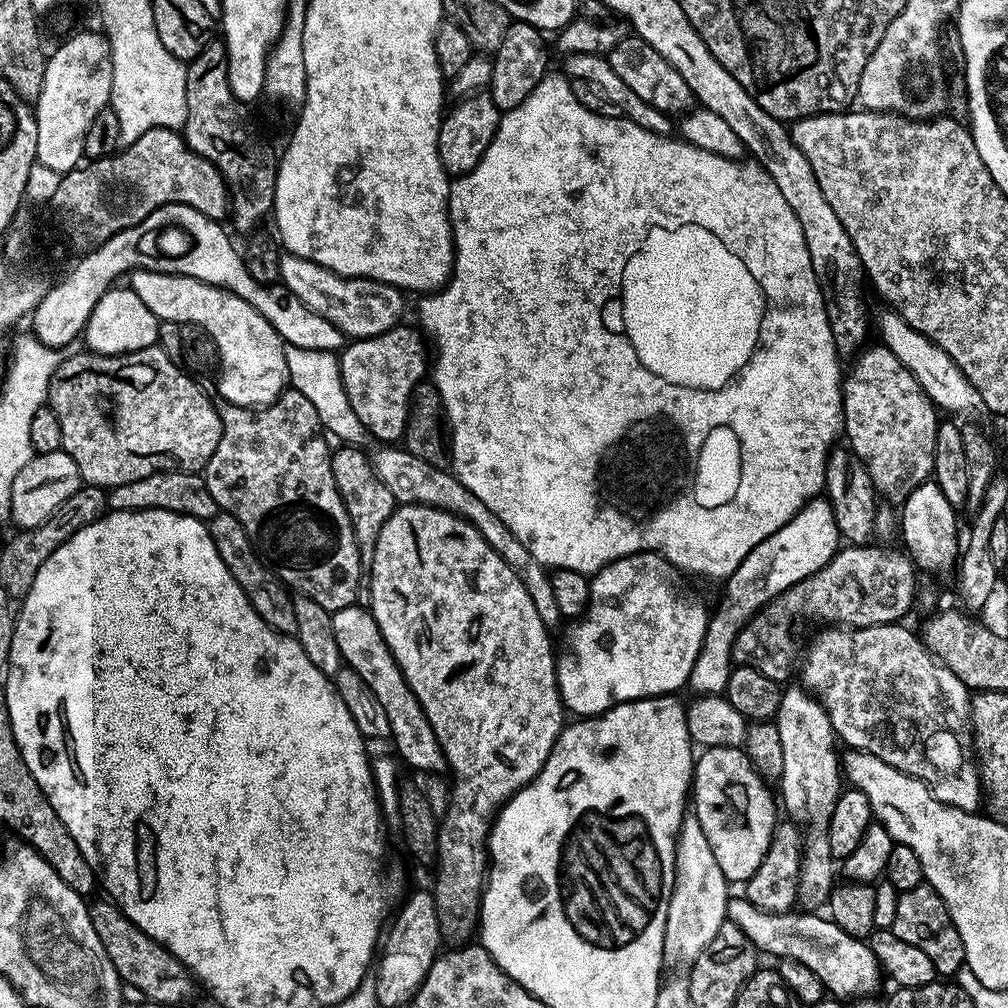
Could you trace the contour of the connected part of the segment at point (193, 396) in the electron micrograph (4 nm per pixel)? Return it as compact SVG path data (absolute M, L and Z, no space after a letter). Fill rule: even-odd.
M159 346L121 356L100 356L91 350L83 351L61 359L52 375L47 399L54 414L58 414L62 450L74 458L81 481L111 490L156 472L200 472L224 433L217 405L212 405L213 397L199 383L196 385L180 369L181 365L171 360Z

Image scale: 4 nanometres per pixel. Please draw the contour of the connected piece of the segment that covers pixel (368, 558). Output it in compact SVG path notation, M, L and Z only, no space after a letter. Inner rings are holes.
M340 446L332 452L332 473L334 486L340 491L342 502L352 519L352 532L356 536L356 545L360 551L361 573L371 573L374 566L374 550L378 542L378 534L382 534L382 526L392 517L398 505L394 494L386 490L386 485L374 474L374 466L369 453L363 452L360 446Z

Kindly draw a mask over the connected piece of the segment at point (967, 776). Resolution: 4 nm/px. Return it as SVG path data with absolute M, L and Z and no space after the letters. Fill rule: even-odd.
M897 622L894 624L875 624L874 626L870 626L869 628L862 628L859 630L849 630L847 627L844 626L824 626L821 627L821 632L817 634L816 637L813 638L812 641L807 641L806 644L806 656L808 652L808 661L803 664L802 667L799 669L800 676L804 681L802 681L803 687L807 689L811 695L815 696L817 700L820 701L821 704L823 704L824 709L826 710L826 714L830 718L830 722L832 723L832 729L835 730L837 737L841 741L844 740L846 743L848 743L847 747L849 749L855 750L857 752L869 752L870 754L874 754L878 758L882 758L882 762L886 762L890 766L894 766L898 771L904 772L907 774L907 776L913 776L916 780L922 781L922 783L926 784L929 788L929 790L932 791L934 794L934 798L938 798L938 802L942 802L943 804L949 804L951 808L960 808L963 812L970 812L973 811L974 805L972 803L975 802L976 799L981 799L982 796L982 781L980 779L980 769L978 767L978 760L977 757L974 755L973 752L973 744L974 740L973 737L970 735L970 690L964 683L958 678L958 674L954 674L954 670L950 670L946 667L945 664L940 663L939 660L936 659L936 657L931 656L931 654L928 653L927 648L924 647L923 640L920 639L919 635L915 631L911 632L908 628L903 628L905 625L903 623Z

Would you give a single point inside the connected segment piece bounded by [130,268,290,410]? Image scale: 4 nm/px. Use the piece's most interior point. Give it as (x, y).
(252, 346)

